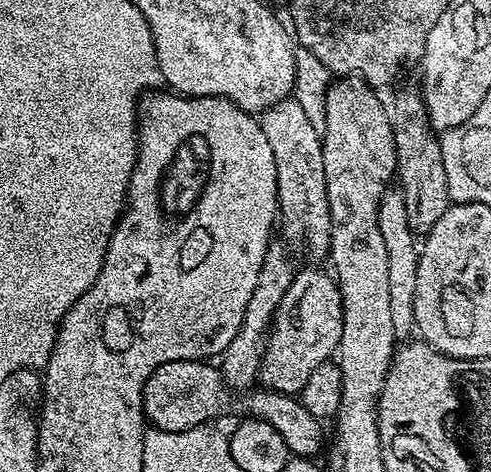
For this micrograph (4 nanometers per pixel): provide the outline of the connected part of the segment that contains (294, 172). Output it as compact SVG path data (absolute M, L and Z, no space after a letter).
M294 98L277 102L261 114L265 139L277 162L277 194L279 195L278 227L283 227L284 241L292 240L303 248L308 261L319 262L331 250L331 219L325 186L325 160L321 132L313 128L308 115Z

